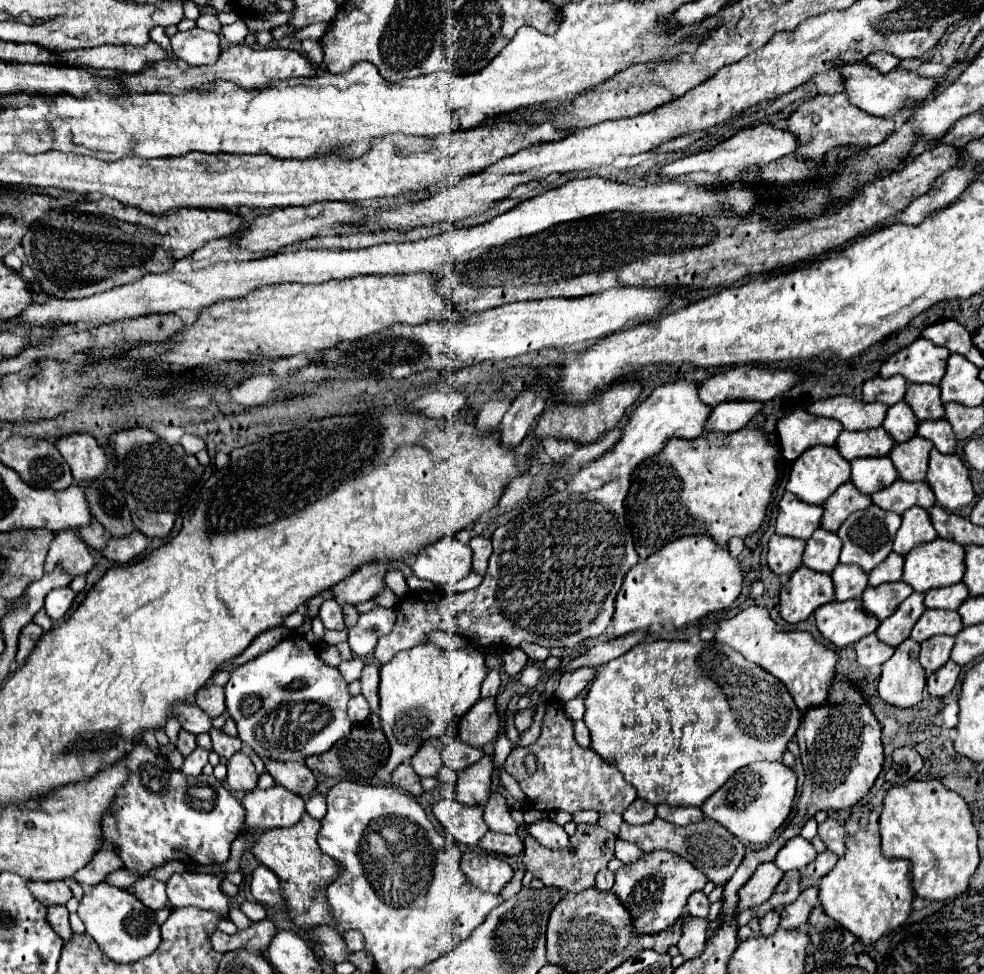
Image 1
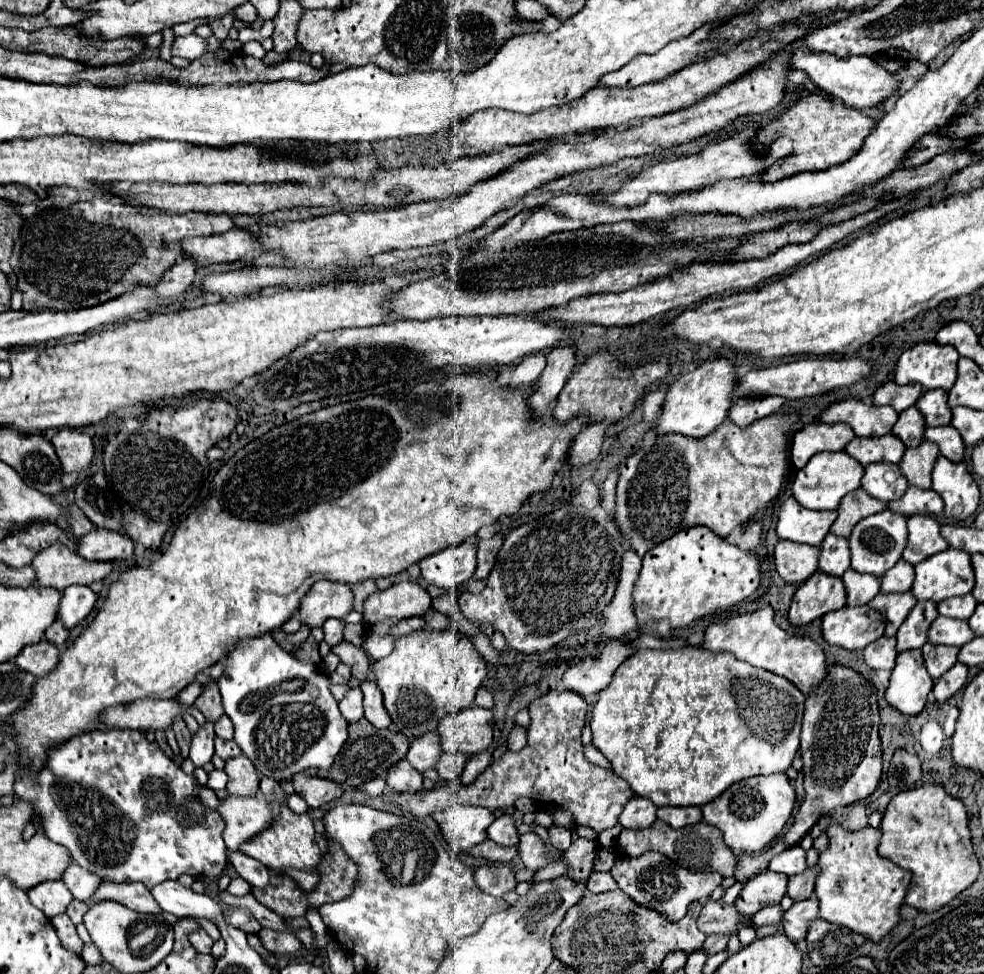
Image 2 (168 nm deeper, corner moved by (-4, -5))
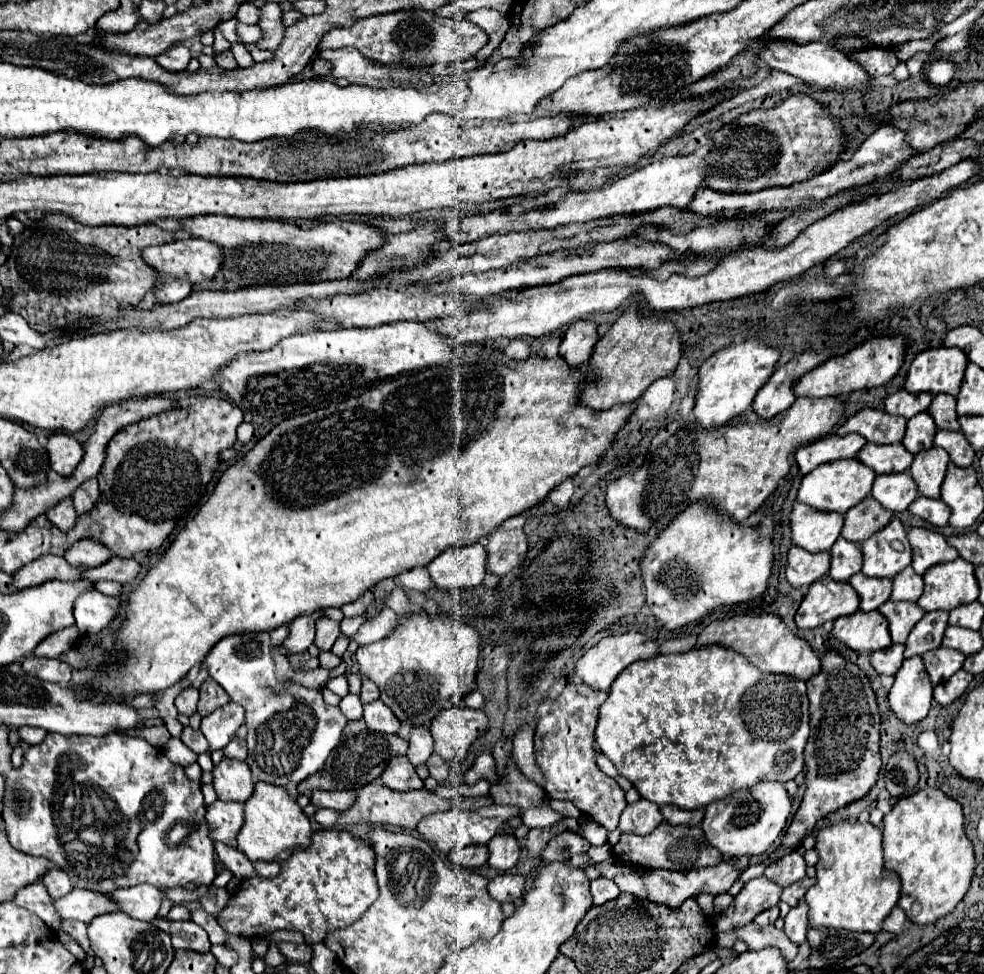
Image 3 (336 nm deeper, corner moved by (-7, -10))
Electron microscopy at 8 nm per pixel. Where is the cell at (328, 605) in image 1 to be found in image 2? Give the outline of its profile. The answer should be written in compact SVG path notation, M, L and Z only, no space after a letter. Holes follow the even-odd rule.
M327 619L323 625L325 631L325 641L333 647L339 641L343 641L343 629L345 629L345 621L343 619Z

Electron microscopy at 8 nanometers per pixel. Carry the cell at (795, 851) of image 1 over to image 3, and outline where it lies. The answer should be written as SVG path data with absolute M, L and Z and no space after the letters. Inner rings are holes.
M800 852L784 854L782 858L776 858L764 872L768 880L772 880L778 886L790 886L792 882L798 882L806 876L806 862Z

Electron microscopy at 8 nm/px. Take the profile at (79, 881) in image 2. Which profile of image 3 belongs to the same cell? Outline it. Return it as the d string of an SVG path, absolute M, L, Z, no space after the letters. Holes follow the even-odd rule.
M56 866L48 868L48 872L40 878L40 882L44 882L44 886L52 898L62 898L64 894L68 894L72 890L66 872L58 870Z

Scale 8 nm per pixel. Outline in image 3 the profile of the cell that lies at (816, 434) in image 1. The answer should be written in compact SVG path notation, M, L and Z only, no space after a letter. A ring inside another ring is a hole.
M830 434L808 446L802 446L796 452L796 462L798 462L800 470L804 474L808 474L814 468L818 468L820 464L844 460L844 458L856 458L858 450L862 450L864 444L866 444L866 440L860 434L848 434L848 436Z

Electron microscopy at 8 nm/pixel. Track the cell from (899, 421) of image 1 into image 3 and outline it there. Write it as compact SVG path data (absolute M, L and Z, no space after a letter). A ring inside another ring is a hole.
M922 412L908 420L908 428L902 444L906 446L908 452L918 454L920 450L928 450L934 446L934 434L936 434L934 420L930 418L928 412Z

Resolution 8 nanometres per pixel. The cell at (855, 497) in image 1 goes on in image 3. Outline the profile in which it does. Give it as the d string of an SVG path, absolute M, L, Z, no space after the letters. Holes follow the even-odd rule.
M870 496L870 498L862 500L860 504L852 506L844 514L846 522L842 528L842 536L852 542L864 542L866 538L870 538L872 534L882 530L892 520L892 516L894 514L890 510L880 506L880 502Z

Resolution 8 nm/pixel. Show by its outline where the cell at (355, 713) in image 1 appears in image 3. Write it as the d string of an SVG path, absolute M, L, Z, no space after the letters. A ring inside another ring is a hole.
M356 694L344 696L340 700L340 706L338 708L346 716L346 720L358 720L358 718L362 718L362 702L360 702L360 698Z

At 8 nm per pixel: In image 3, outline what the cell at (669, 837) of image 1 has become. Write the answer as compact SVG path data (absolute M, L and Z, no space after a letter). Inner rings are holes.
M662 822L656 830L652 830L646 836L622 834L618 844L612 850L614 850L614 856L624 864L642 866L642 868L662 868L662 870L674 870L674 872L698 870L698 868L716 866L722 862L722 854L708 844L700 826L694 826L694 828L670 826L666 822Z

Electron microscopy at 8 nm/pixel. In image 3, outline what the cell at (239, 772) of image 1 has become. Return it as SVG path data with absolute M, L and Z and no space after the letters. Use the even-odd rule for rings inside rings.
M222 758L220 764L212 770L212 786L220 800L228 802L246 802L254 792L254 780L250 774L250 768L242 760L228 760Z

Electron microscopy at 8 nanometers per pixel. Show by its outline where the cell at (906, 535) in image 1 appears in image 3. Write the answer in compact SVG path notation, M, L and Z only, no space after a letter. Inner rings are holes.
M912 528L908 532L908 542L914 552L912 568L916 570L916 574L924 574L936 564L952 562L958 558L958 552L952 546L948 546L946 538L936 530Z

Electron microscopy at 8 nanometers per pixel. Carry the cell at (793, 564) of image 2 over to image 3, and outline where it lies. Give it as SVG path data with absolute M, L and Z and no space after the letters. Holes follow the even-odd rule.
M792 546L788 552L786 578L794 588L806 588L812 582L820 580L830 568L830 552L806 552L798 546Z

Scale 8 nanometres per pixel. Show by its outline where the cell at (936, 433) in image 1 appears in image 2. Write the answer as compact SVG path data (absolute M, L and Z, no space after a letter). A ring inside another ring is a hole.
M943 425L943 427L927 427L925 429L925 439L931 443L937 443L941 455L945 455L951 461L961 461L965 453L965 445L961 435L953 425Z

